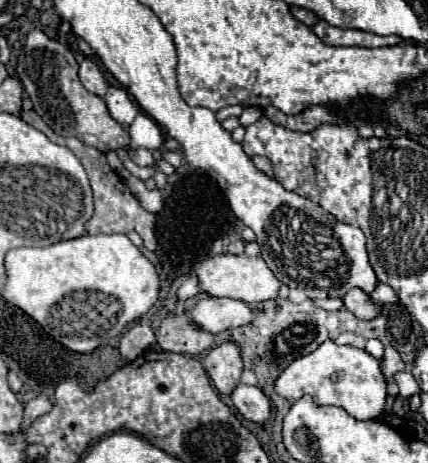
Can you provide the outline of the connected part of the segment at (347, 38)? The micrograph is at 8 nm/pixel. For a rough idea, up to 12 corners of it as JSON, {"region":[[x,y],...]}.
{"region":[[321,20],[313,32],[331,46],[395,46],[399,36],[345,30]]}

